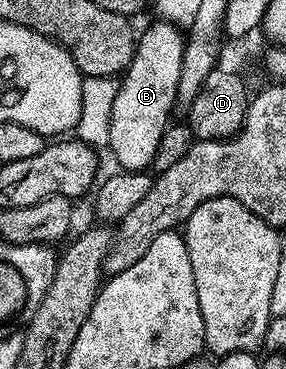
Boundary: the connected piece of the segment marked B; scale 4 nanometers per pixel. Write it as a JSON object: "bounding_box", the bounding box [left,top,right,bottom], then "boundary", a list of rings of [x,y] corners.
{"bounding_box":[106,19,185,170],"boundary":[[[155,19],[144,33],[142,30],[138,34],[135,54],[119,81],[119,90],[113,99],[113,111],[109,115],[106,148],[111,149],[120,170],[151,169],[151,160],[157,153],[157,143],[172,120],[171,108],[176,108],[177,105],[175,96],[177,83],[181,79],[184,44],[185,37],[180,26],[162,19]]]}

